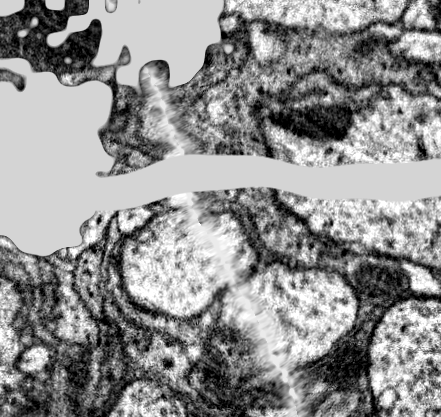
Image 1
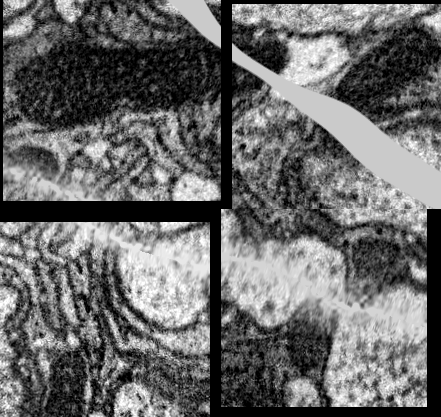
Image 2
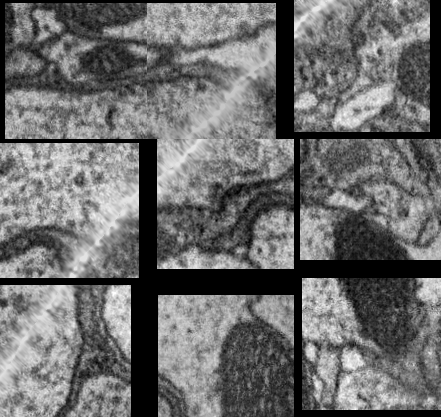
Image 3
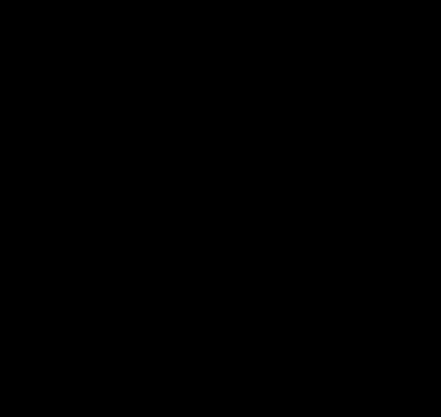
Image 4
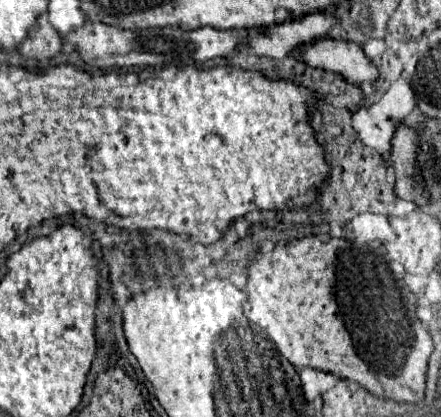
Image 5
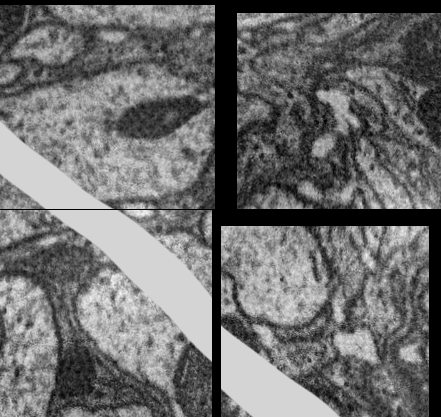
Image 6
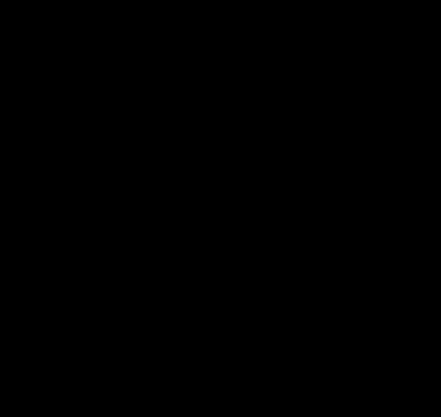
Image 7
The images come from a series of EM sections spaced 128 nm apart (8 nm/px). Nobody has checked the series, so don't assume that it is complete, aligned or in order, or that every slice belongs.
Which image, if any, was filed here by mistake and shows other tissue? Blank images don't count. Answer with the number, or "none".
none

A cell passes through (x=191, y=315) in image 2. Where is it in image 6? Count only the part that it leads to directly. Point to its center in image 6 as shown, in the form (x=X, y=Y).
(x=281, y=278)

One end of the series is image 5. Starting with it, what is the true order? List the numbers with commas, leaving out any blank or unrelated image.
5, 3, 6, 1, 2

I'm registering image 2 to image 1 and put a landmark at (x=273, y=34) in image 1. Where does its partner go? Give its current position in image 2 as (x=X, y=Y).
(x=292, y=52)

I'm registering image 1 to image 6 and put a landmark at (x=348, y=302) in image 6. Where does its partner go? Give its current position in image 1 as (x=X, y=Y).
(x=85, y=304)

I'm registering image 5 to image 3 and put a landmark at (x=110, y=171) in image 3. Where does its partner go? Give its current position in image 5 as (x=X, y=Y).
(x=126, y=160)

